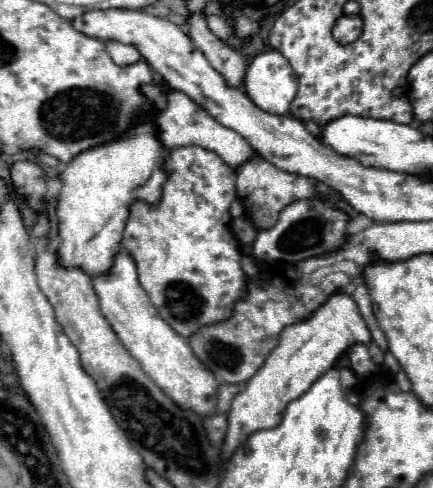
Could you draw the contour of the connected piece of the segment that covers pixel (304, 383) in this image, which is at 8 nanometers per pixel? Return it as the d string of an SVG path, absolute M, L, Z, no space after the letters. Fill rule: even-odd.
M344 290L332 294L306 320L284 328L278 346L272 350L264 366L256 372L256 376L252 376L252 380L248 380L246 388L232 400L226 432L228 444L224 440L224 456L232 456L232 452L248 438L248 434L262 428L274 428L280 422L286 404L302 396L354 344L370 344L370 330L352 294Z

